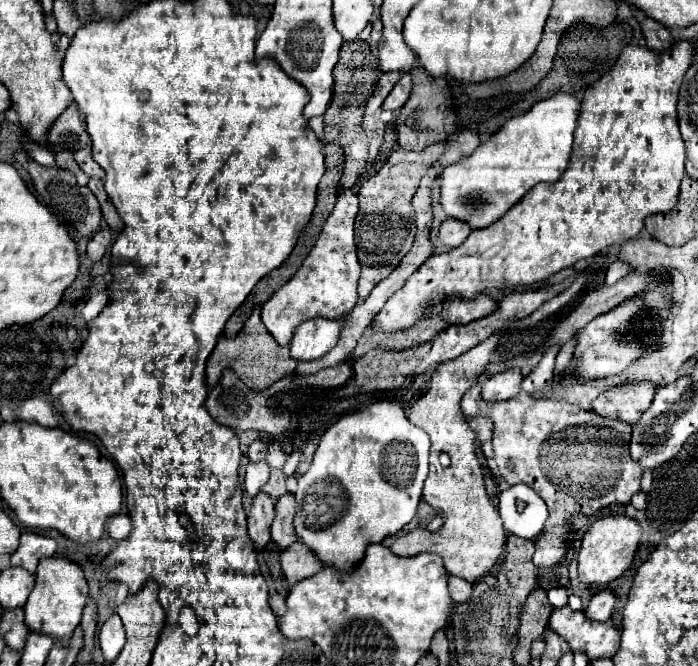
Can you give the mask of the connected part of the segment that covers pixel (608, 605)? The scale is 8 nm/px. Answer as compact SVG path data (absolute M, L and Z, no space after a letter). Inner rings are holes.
M602 590L592 596L584 614L590 620L608 620L608 616L612 614L612 608L614 608L614 594L610 590Z

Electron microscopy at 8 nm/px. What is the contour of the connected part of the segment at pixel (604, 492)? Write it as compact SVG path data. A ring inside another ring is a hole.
M476 382L464 394L462 412L466 416L488 416L494 420L494 458L496 458L496 464L498 464L504 480L510 486L514 486L518 482L528 484L548 504L550 516L548 516L546 526L540 532L540 536L534 538L534 558L532 558L534 562L532 564L536 568L554 568L554 566L558 566L558 562L562 562L562 558L566 554L566 546L560 546L560 538L566 532L564 522L568 522L578 512L592 516L604 506L628 504L632 494L640 490L642 468L640 468L640 464L636 464L636 460L632 460L632 456L628 452L628 444L632 438L632 426L628 426L620 420L604 418L592 410L582 410L565 400L536 398L523 390L506 402L488 404L480 396L480 386L482 386L482 382ZM508 458L514 462L514 472L510 472L506 468Z

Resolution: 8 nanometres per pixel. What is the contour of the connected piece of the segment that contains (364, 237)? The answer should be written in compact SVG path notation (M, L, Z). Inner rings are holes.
M432 144L420 152L408 152L402 146L396 146L394 152L384 162L384 166L374 176L360 180L358 186L360 210L356 218L356 244L358 244L358 258L362 264L362 274L358 280L360 298L366 298L370 288L376 286L380 278L386 278L390 270L396 268L396 264L400 264L404 254L410 250L416 228L414 208L410 200L420 184L420 178L438 160L442 152L444 144Z

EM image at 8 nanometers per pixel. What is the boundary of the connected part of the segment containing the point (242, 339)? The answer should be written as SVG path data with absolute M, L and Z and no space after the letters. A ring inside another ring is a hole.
M256 306L250 314L250 318L246 320L244 328L240 330L240 334L236 334L234 338L220 338L216 348L212 350L208 362L206 362L206 384L214 386L222 374L224 368L234 368L236 374L244 380L244 384L252 390L264 390L266 386L270 386L272 382L288 376L294 372L296 368L296 360L292 360L290 350L282 348L266 330L266 326L260 320L260 306Z

